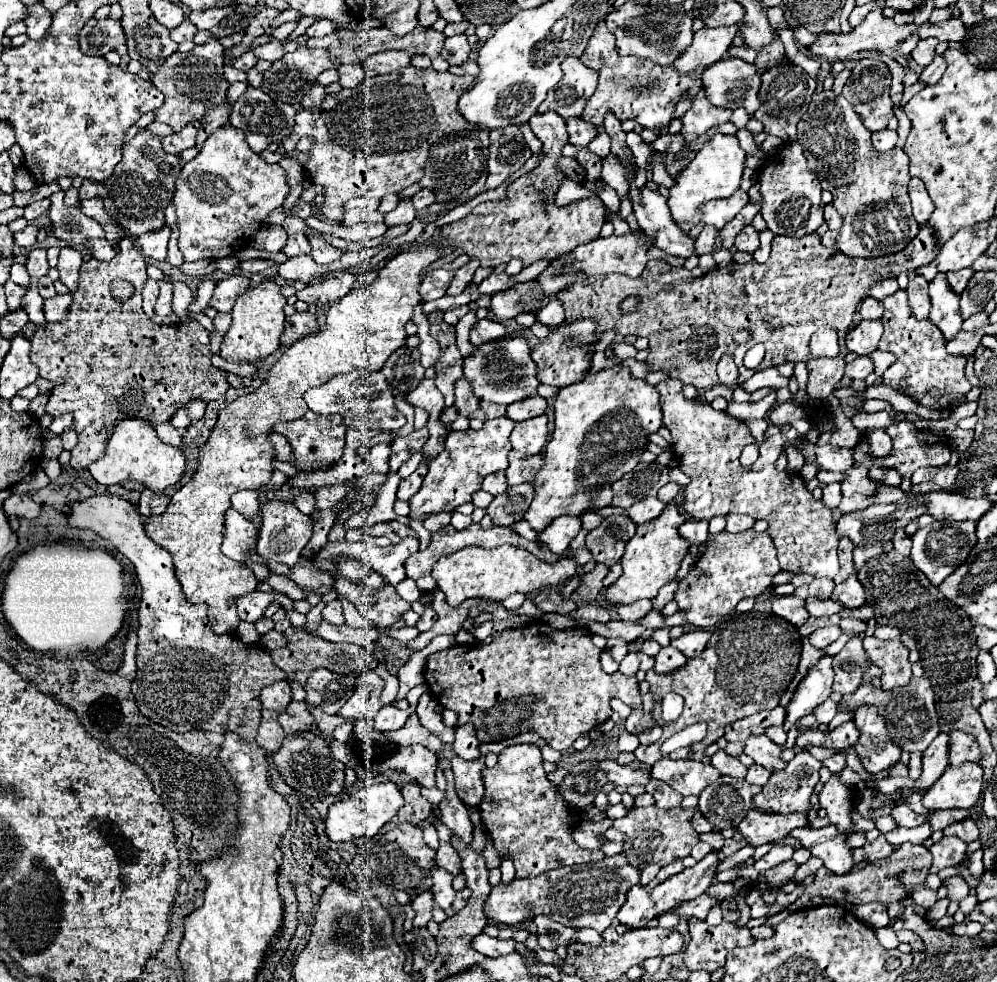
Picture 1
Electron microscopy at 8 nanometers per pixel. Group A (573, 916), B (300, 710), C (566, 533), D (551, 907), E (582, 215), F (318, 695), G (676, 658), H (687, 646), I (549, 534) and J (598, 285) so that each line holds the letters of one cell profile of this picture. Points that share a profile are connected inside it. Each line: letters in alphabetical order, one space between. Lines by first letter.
A D
B
C I
E
F
G
H
J

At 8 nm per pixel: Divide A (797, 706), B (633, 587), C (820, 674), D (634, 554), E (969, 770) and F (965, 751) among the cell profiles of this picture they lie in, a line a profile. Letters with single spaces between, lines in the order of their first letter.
A C
B D
E
F

